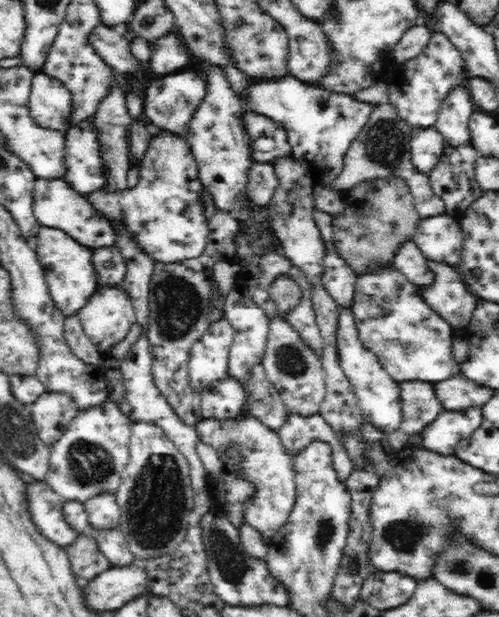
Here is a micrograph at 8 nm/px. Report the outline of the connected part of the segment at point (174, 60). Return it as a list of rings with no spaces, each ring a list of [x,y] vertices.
[[[168,33],[160,41],[156,41],[153,48],[149,62],[150,72],[161,77],[189,68],[191,52],[186,49],[179,34]]]

